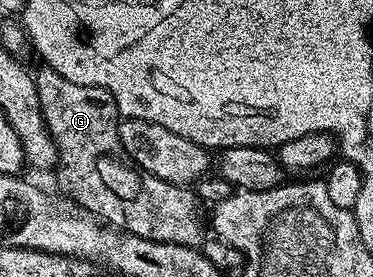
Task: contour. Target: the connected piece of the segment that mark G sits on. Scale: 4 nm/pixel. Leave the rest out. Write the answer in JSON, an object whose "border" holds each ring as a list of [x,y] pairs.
{"border":[[[45,66],[42,69],[42,72],[38,71],[35,76],[39,90],[39,106],[47,130],[57,144],[59,167],[55,175],[65,191],[62,193],[86,212],[100,218],[106,225],[128,235],[192,248],[204,245],[207,239],[207,216],[206,213],[205,216],[201,213],[201,199],[192,187],[163,182],[137,167],[133,159],[125,155],[119,138],[119,113],[113,95],[91,84],[71,82],[51,67]]]}

